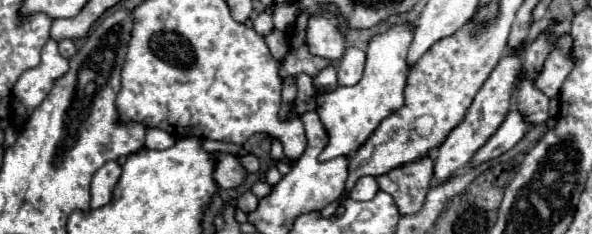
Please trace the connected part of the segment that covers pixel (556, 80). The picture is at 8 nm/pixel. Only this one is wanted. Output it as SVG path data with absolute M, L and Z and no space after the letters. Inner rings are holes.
M566 33L566 37L558 37L558 45L554 45L552 53L544 61L544 67L534 77L534 87L540 89L550 99L558 97L562 81L574 67L572 51L574 51L574 37L570 37L570 33Z

